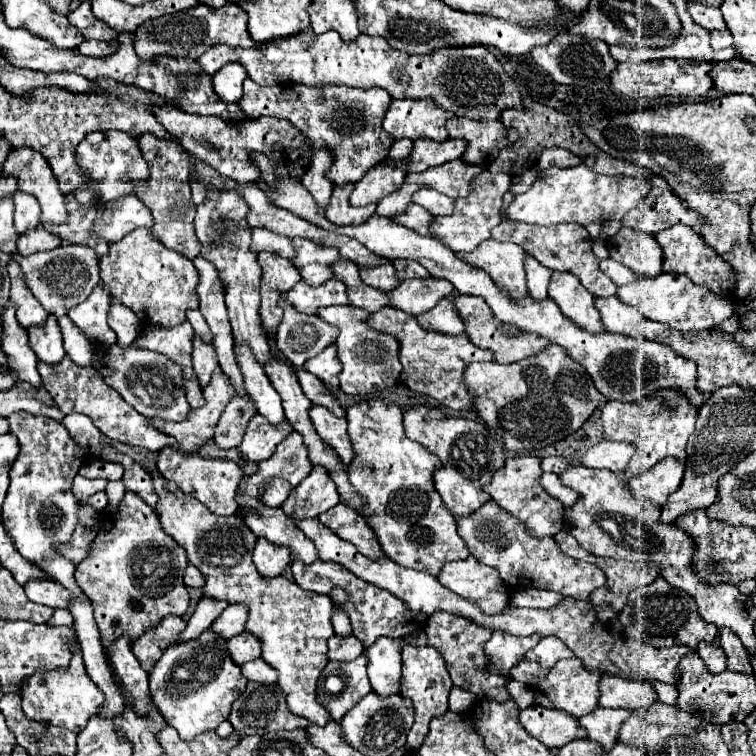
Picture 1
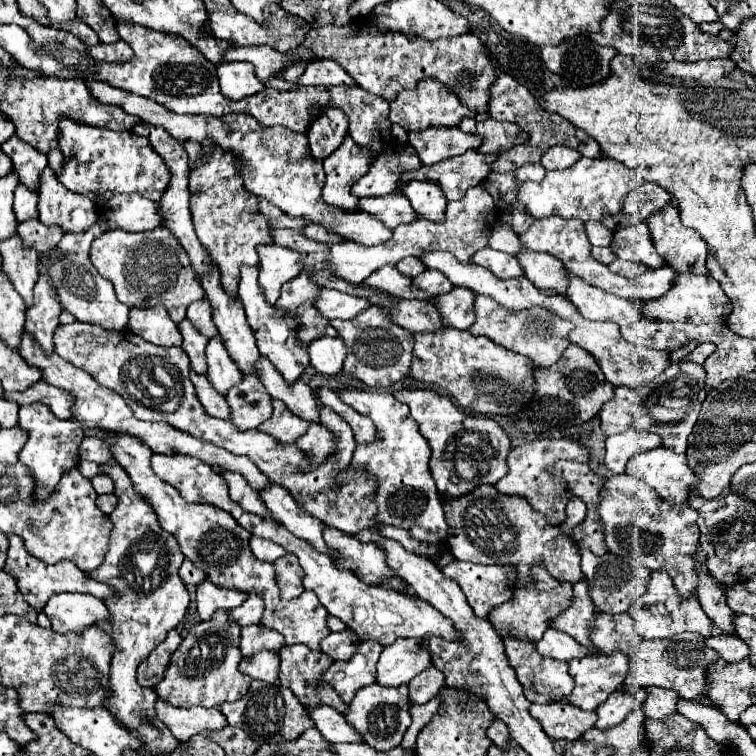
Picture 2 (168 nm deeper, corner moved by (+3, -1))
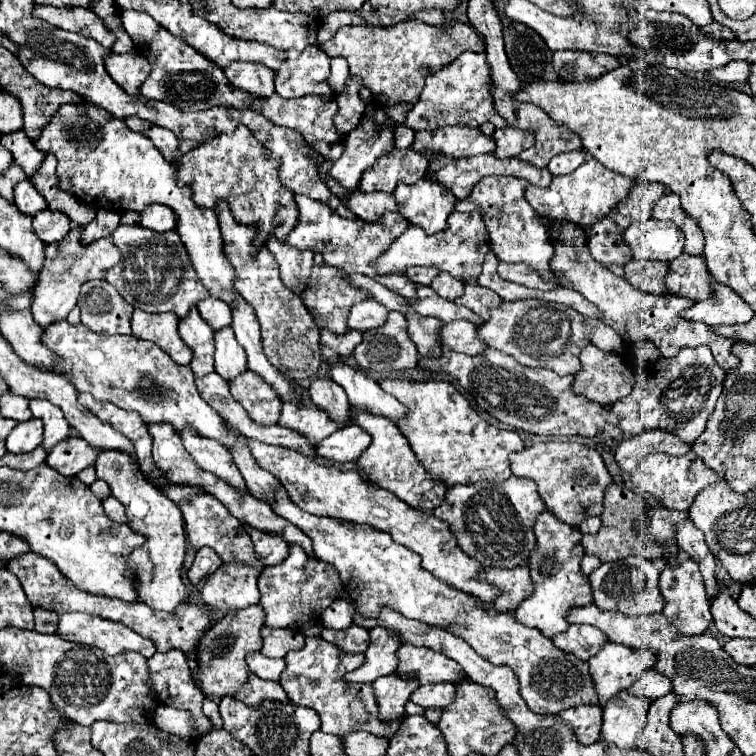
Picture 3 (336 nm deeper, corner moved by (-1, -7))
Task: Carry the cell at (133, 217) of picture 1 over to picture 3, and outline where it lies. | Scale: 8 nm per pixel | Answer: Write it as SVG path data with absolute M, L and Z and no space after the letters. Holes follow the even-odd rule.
M152 204L146 210L142 210L142 220L140 226L150 228L154 232L168 232L176 228L176 220L174 220L174 212L170 212L170 208L166 206L158 206Z

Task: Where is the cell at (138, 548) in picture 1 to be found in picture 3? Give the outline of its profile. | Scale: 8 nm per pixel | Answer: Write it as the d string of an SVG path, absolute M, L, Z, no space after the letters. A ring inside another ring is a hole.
M98 448L98 460L94 468L96 468L96 476L108 482L112 496L126 506L128 526L134 532L146 536L146 544L136 548L128 562L138 576L140 600L154 610L174 612L176 606L186 602L186 588L180 578L184 548L186 548L180 508L174 506L174 502L168 496L164 496L158 488L146 482L142 472L134 468L134 460L130 460L130 456L126 456L124 452L102 452Z

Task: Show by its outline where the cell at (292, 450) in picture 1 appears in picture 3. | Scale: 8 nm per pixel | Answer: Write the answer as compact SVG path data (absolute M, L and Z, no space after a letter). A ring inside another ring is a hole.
M356 424L346 426L318 444L318 454L336 462L356 460L370 446L370 436Z

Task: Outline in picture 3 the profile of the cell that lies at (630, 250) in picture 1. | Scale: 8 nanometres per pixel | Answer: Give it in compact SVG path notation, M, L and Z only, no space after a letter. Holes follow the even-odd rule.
M654 218L642 222L642 224L634 224L624 232L624 242L632 248L634 258L638 260L674 260L682 250L684 250L684 236L680 228L674 228L674 224L670 222L658 222Z

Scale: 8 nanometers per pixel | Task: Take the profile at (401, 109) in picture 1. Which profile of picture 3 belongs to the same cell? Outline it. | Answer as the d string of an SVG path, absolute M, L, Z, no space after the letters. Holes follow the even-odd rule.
M464 52L458 60L454 60L454 64L448 64L446 68L440 68L438 72L426 78L426 86L420 94L420 100L408 112L404 124L416 132L454 124L478 128L484 122L492 122L496 128L506 128L508 124L496 112L490 90L492 90L492 76L486 64L486 52L480 54Z

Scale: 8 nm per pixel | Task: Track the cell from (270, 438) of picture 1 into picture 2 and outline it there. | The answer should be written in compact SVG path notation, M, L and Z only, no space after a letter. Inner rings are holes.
M272 400L272 408L274 408L272 416L266 422L262 422L262 426L258 426L260 432L270 434L280 444L292 444L298 436L302 436L308 430L310 422L294 416L284 402Z

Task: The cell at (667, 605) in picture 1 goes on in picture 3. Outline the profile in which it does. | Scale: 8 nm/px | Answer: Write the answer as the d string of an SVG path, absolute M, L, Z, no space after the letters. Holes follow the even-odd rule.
M686 558L678 564L678 568L664 568L664 572L660 574L660 592L666 598L666 608L662 614L670 622L674 622L682 634L686 634L686 636L702 634L708 628L708 624L712 622L710 600L706 596L702 574L698 570L698 564L694 564L694 560Z

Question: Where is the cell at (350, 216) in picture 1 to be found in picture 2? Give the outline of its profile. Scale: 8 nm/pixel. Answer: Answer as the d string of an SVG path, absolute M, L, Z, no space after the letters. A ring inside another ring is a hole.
M350 136L344 138L342 146L334 150L324 160L326 184L322 188L322 196L330 206L356 212L358 198L352 196L352 184L362 178L370 168L370 152L360 148Z

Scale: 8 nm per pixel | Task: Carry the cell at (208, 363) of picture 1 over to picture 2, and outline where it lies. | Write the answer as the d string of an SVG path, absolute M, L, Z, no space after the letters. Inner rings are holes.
M184 318L180 324L180 334L184 336L184 342L182 342L182 350L188 354L190 362L192 362L192 368L198 372L198 374L206 374L208 372L208 364L206 364L206 356L204 356L204 350L206 350L206 342L208 338L204 338L192 324L188 318Z

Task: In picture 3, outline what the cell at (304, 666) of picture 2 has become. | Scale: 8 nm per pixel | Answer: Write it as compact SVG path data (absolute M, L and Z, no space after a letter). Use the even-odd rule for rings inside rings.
M320 636L306 638L306 644L302 650L290 652L286 656L286 670L282 672L280 684L286 690L292 704L300 704L300 706L306 706L318 712L322 720L322 732L328 732L334 736L346 736L346 732L366 730L374 736L390 738L394 736L394 732L398 732L402 720L398 720L398 724L382 724L382 720L378 720L378 706L374 700L372 686L370 684L368 686L366 684L346 684L346 680L342 680L342 676L358 668L362 660L364 660L364 654L344 654L344 652L340 654L334 644L322 640ZM354 698L362 698L362 702L366 704L366 710L372 714L368 724L356 724L352 720L350 702Z

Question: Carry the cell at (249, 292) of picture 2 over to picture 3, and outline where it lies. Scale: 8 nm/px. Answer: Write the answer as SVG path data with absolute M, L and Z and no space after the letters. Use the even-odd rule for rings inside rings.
M226 202L216 204L216 214L220 222L224 252L234 268L234 288L242 294L246 302L252 304L258 316L262 330L262 350L266 352L266 358L272 366L276 366L292 380L314 376L322 362L320 330L308 314L306 306L302 304L302 298L282 284L278 274L278 262L274 260L274 256L270 256L270 250L266 246L260 250L254 248L254 224L238 224L230 214Z

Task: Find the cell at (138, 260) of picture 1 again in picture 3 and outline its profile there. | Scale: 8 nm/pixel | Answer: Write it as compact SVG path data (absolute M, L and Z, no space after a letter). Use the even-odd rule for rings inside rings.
M118 226L112 232L114 244L122 252L122 260L106 272L108 282L130 302L144 312L174 312L186 316L192 306L206 298L206 288L198 280L188 252L176 230L154 232L142 226Z

